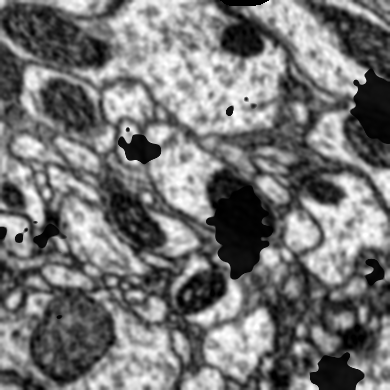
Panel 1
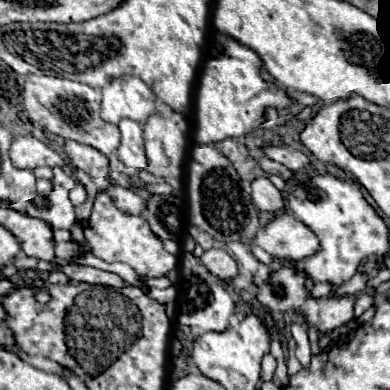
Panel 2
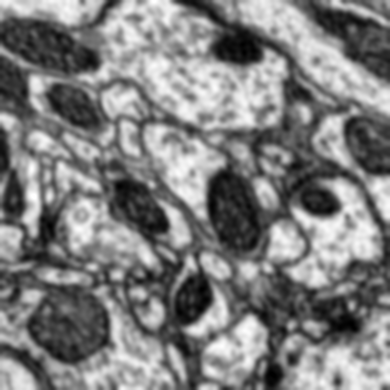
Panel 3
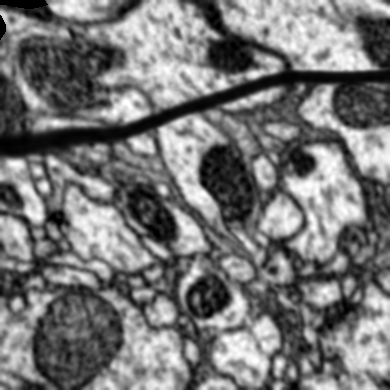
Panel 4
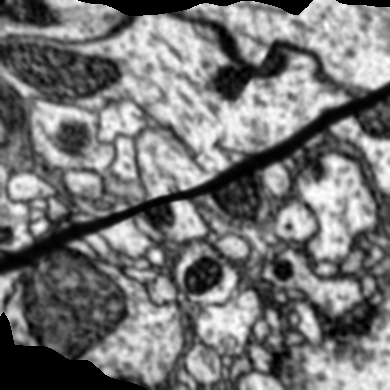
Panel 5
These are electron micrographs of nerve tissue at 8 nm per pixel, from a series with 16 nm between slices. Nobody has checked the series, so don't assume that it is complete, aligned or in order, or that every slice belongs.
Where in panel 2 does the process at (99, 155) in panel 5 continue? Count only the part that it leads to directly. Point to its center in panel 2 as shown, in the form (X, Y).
(71, 109)

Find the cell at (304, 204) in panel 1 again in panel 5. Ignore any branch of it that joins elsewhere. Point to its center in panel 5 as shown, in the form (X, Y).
(344, 208)

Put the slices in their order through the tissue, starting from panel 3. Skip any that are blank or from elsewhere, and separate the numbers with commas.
3, 1, 4, 2, 5

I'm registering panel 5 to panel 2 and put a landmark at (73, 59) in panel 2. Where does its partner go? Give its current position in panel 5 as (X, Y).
(72, 81)

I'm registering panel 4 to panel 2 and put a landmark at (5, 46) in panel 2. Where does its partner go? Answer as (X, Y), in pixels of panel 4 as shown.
(23, 69)

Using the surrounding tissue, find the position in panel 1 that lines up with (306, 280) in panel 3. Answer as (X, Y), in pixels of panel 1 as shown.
(320, 273)

